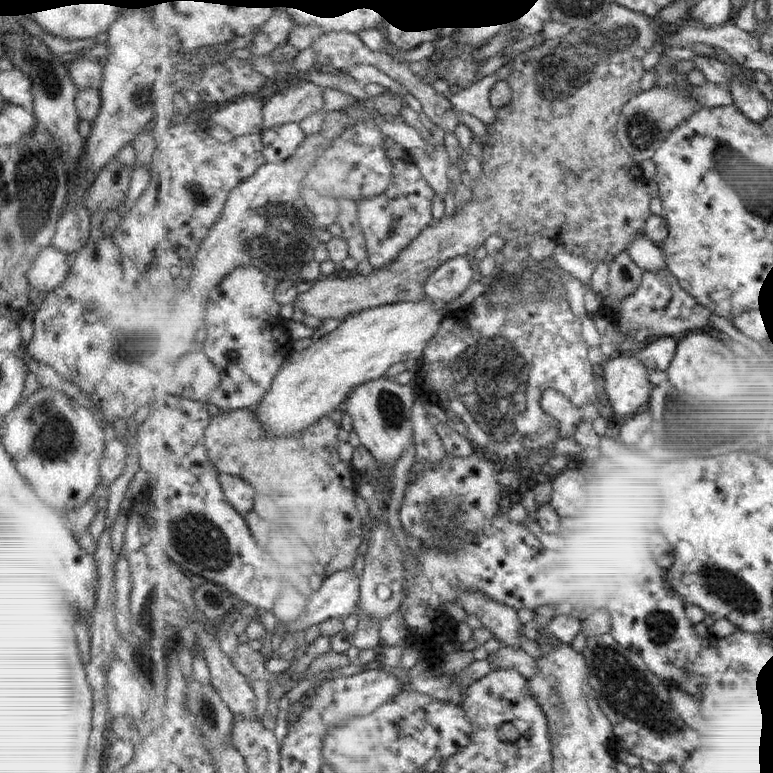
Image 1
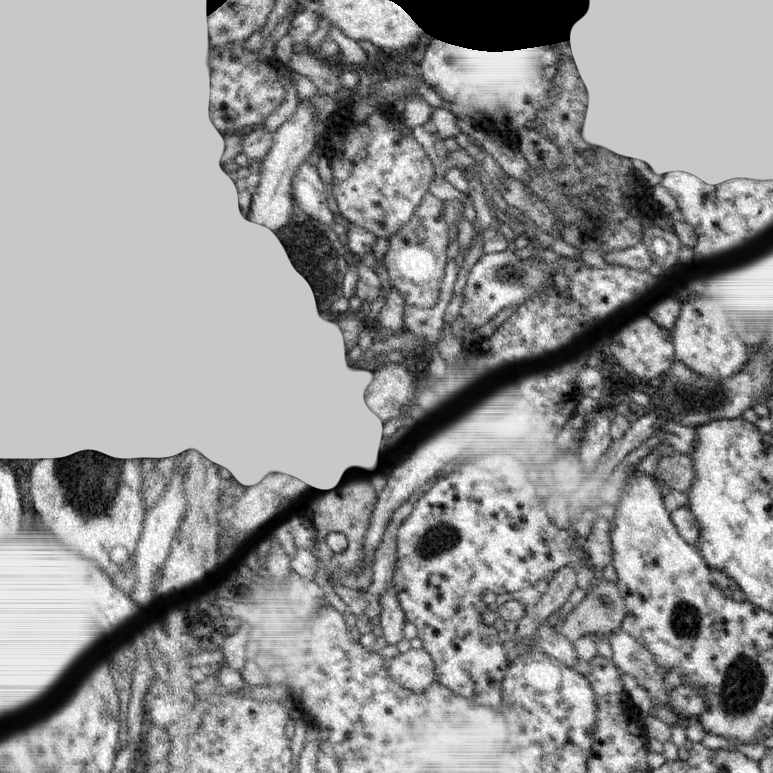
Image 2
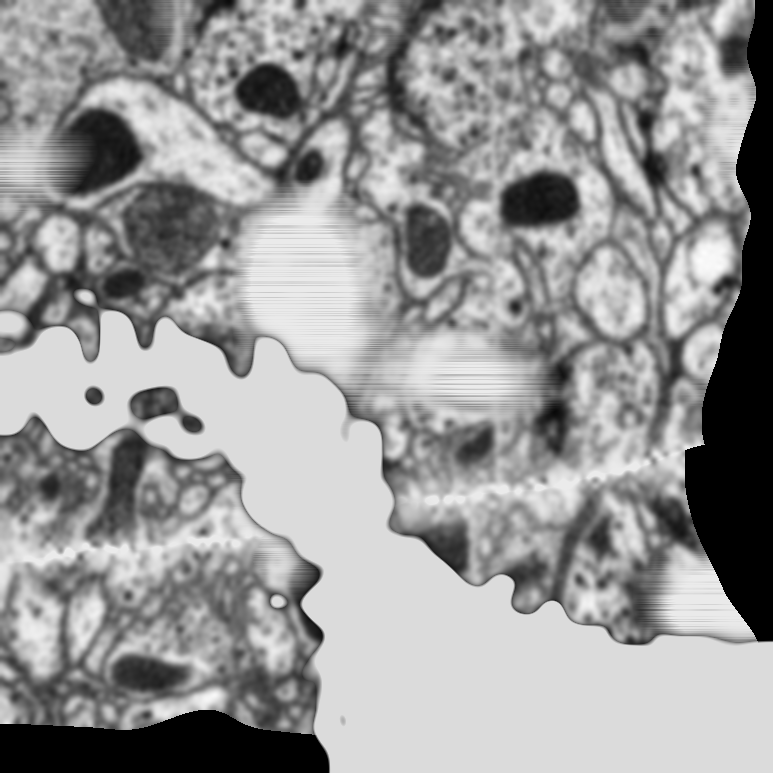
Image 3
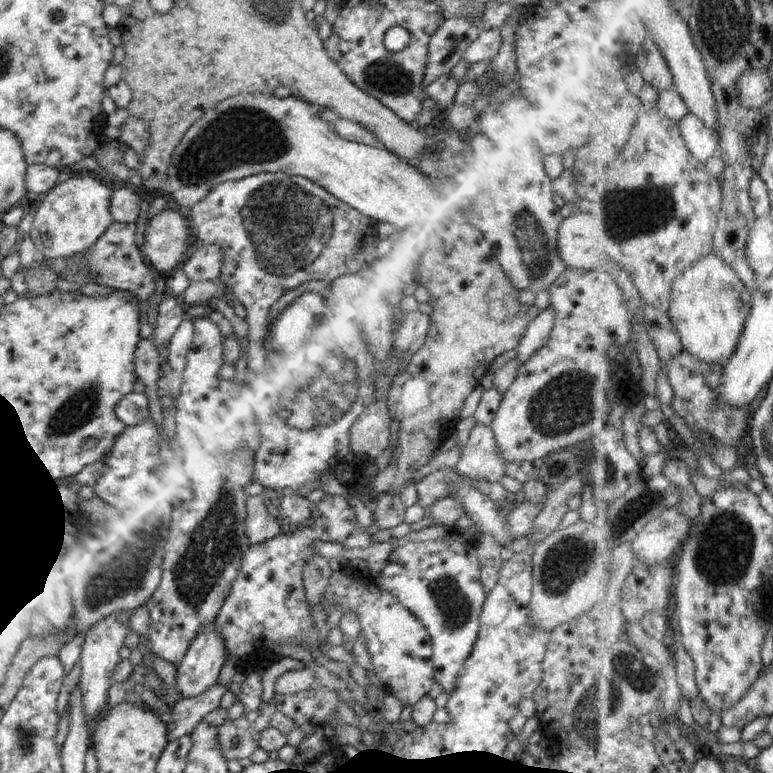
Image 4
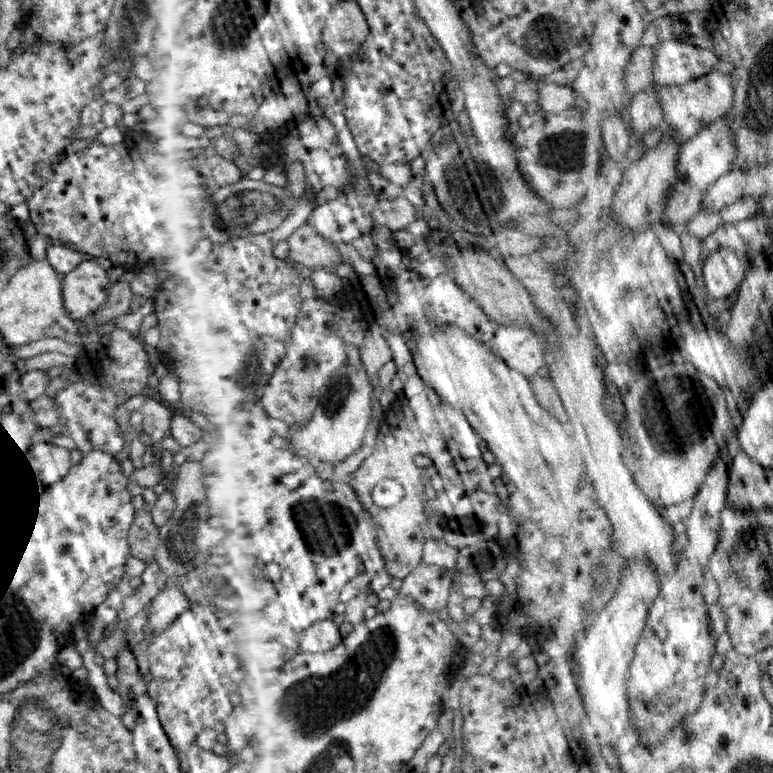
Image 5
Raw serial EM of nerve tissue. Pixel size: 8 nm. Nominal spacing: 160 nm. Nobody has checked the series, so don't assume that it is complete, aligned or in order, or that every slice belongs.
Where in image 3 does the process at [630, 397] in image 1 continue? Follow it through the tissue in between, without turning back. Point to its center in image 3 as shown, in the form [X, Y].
[54, 243]

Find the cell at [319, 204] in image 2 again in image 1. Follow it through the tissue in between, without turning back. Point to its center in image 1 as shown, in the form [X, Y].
[281, 143]

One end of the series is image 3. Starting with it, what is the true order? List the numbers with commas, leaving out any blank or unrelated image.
3, 4, 1, 2, 5

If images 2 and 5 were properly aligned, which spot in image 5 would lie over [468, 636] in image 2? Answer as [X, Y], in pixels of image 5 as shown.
[275, 603]

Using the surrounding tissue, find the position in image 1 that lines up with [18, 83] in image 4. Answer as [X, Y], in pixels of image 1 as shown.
[758, 229]

